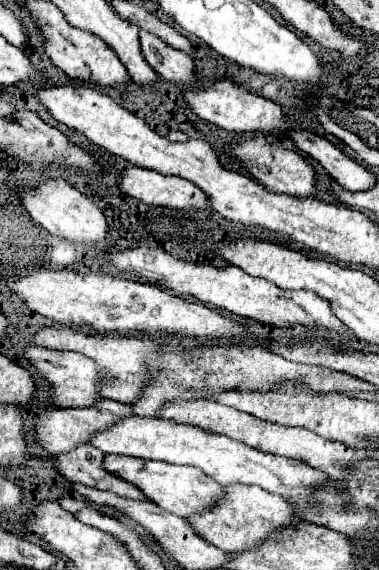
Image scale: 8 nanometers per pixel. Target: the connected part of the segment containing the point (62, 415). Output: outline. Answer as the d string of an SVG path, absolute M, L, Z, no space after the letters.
M112 399L102 401L102 405L94 405L94 409L48 409L40 411L40 421L36 425L36 441L54 455L68 453L78 445L88 445L90 437L108 431L112 425L122 421L124 417L132 417L134 409L128 403L118 403Z

